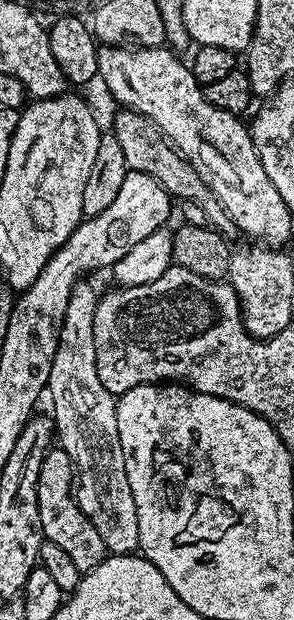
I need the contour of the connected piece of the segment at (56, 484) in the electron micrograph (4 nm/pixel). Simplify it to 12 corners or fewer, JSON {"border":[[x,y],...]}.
{"border":[[65,450],[42,460],[43,537],[87,572],[104,561],[102,536],[76,502]]}

